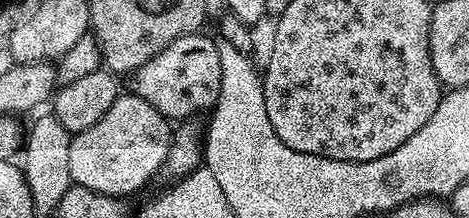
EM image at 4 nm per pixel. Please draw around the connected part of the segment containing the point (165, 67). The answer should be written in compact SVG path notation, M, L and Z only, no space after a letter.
M193 34L178 38L131 77L131 91L150 102L150 106L154 106L154 110L158 110L158 114L162 114L170 122L188 122L191 121L188 120L191 116L204 111L207 113L216 107L222 86L220 50L216 40L214 42L204 35Z

